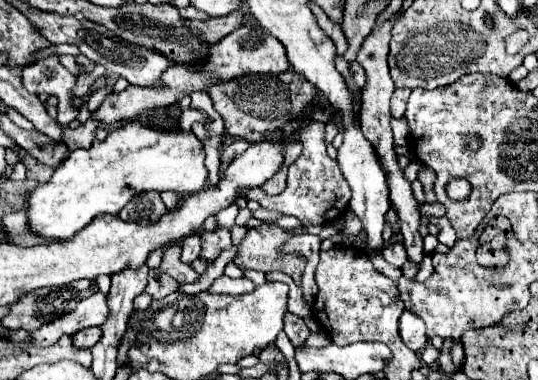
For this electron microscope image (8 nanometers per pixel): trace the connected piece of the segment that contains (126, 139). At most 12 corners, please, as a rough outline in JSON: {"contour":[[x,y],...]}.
{"contour":[[127,121],[75,149],[27,207],[71,239],[147,191],[205,187],[203,141]]}

